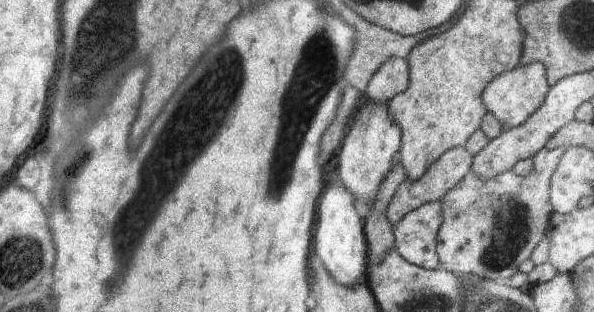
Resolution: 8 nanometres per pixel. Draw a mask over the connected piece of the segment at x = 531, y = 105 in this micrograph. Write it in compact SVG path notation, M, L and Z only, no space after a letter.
M542 62L519 63L510 71L502 72L482 93L486 109L496 117L504 129L522 125L543 103L549 92L547 69Z

